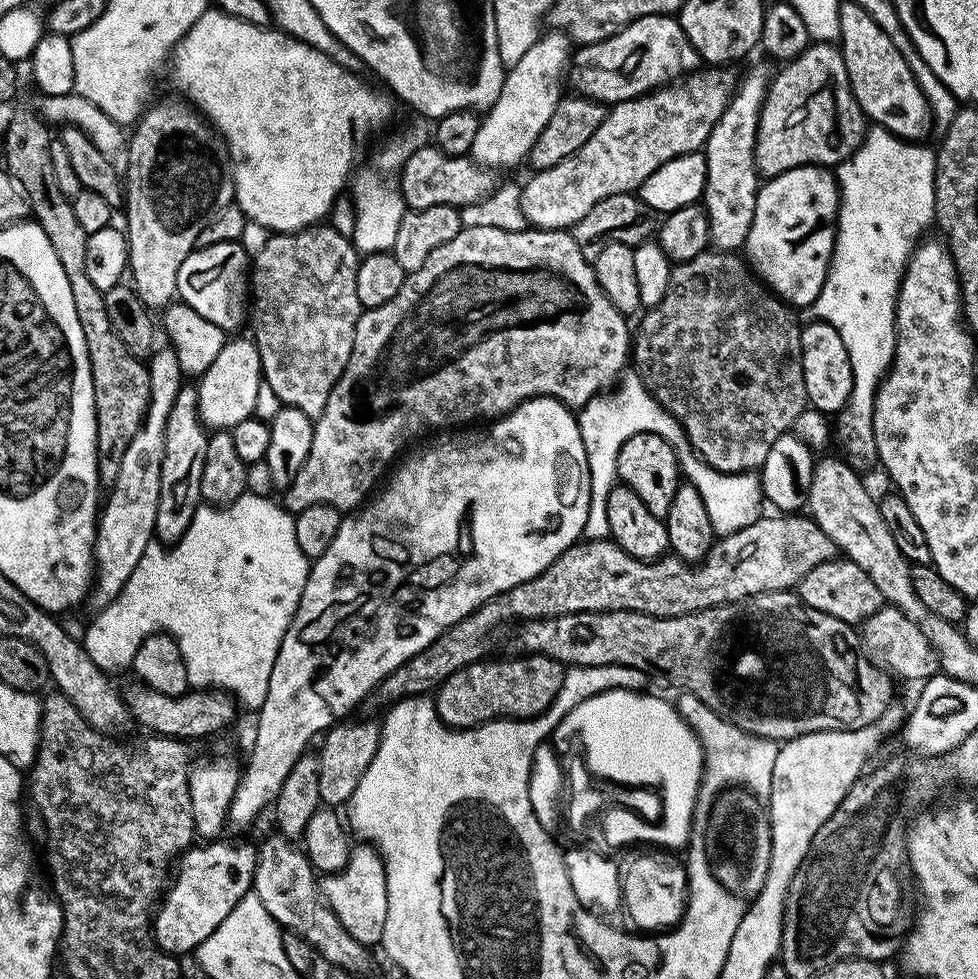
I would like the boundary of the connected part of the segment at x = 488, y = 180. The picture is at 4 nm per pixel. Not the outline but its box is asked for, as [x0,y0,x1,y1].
[398,146,498,210]

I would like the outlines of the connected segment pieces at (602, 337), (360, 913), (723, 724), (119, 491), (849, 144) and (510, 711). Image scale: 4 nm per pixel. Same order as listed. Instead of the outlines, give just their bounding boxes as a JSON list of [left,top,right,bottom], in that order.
[[283,224,630,514],[318,842,388,946],[674,690,778,821],[90,346,182,610],[754,42,870,177],[434,654,566,728]]

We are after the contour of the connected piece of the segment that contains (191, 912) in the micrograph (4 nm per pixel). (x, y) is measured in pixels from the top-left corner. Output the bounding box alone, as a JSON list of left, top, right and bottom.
[155,838,257,958]

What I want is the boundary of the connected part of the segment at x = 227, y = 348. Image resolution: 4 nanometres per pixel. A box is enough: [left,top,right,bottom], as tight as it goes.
[196,339,263,430]

